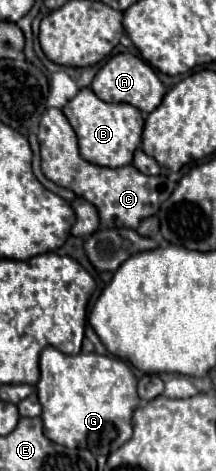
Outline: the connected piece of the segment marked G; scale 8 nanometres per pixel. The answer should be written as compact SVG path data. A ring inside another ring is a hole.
M48 345L40 355L40 381L36 393L42 405L44 435L52 443L72 449L88 449L94 455L108 455L132 437L132 413L138 407L136 377L116 357L98 353L66 355Z

